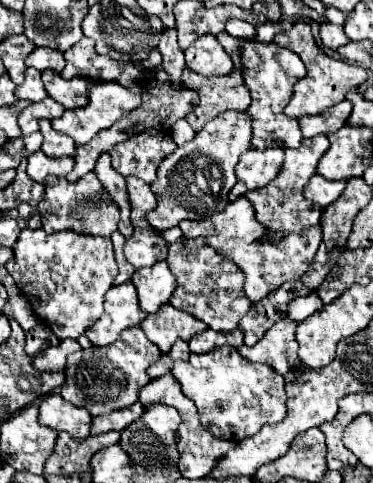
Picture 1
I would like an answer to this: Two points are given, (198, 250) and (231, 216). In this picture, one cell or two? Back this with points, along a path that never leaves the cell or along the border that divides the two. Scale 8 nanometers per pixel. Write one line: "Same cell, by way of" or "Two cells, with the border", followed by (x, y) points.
Two cells, with the border (184, 237), (205, 240), (221, 256), (235, 263), (240, 268), (240, 271), (243, 271), (244, 293), (251, 300), (252, 304)

